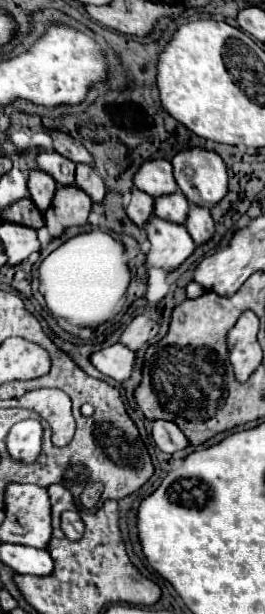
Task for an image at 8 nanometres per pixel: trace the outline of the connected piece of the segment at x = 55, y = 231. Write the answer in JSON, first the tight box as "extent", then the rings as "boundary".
{"extent":[44,186,92,238],"boundary":[[[76,186],[58,188],[52,200],[52,214],[44,216],[46,228],[52,238],[60,238],[72,226],[84,226],[92,210],[92,200],[88,194]]]}

